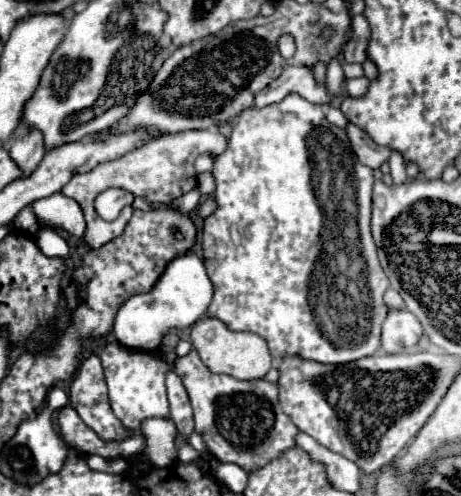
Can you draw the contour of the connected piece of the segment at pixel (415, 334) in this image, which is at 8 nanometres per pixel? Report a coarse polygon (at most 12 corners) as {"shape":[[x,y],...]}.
{"shape":[[389,310],[381,348],[397,354],[413,348],[423,336],[409,310]]}

